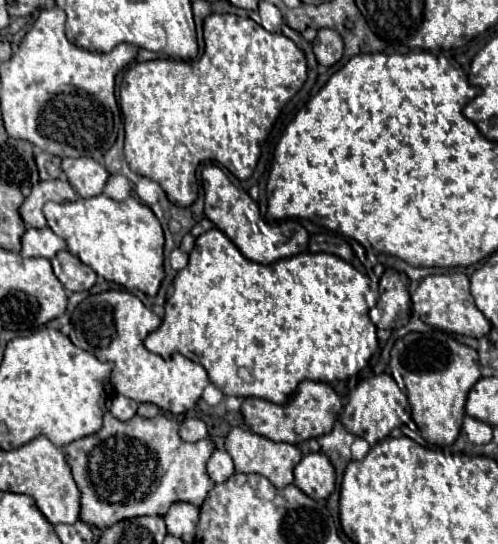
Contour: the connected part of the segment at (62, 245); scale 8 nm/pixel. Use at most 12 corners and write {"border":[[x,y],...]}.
{"border":[[50,227],[26,229],[22,257],[52,259],[66,241]]}

